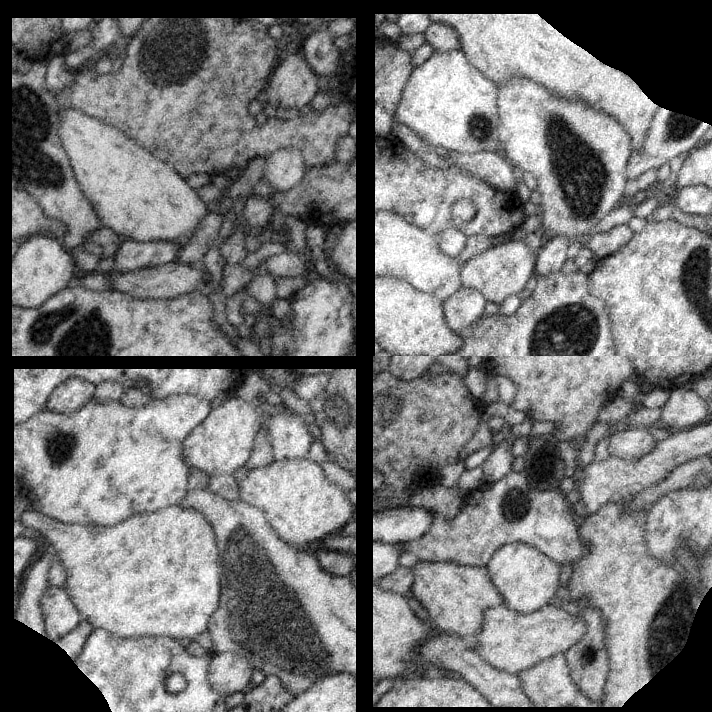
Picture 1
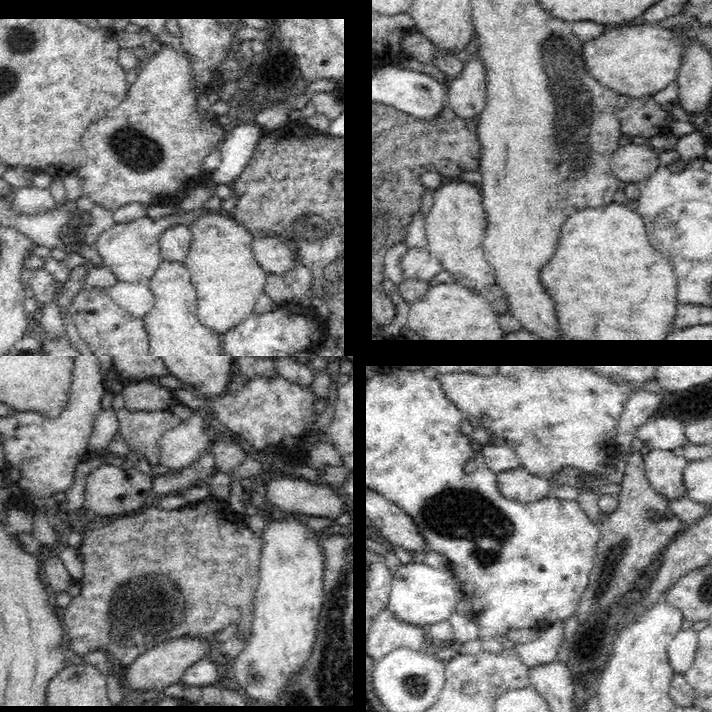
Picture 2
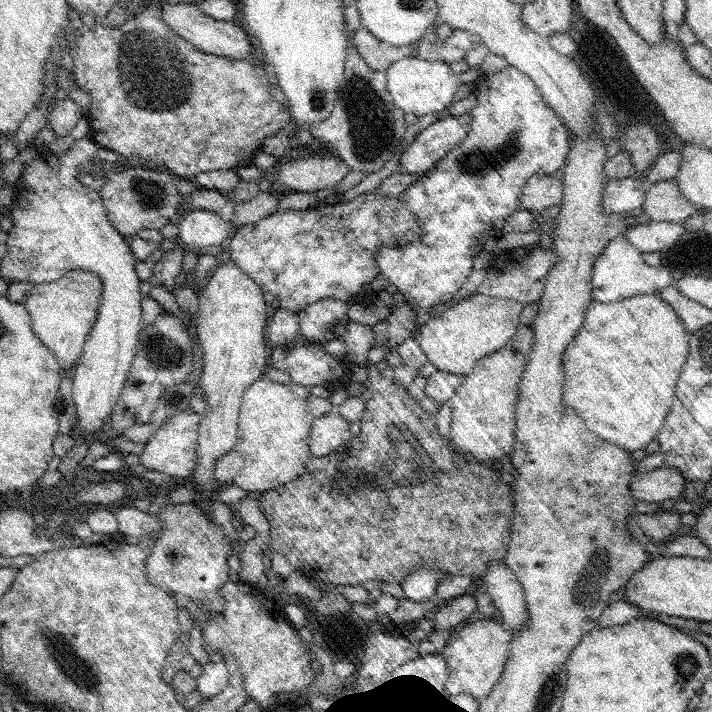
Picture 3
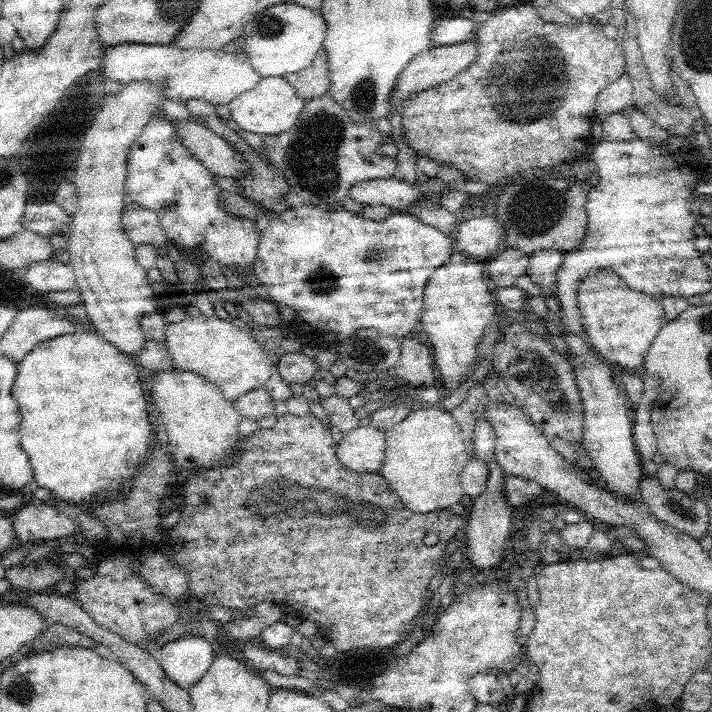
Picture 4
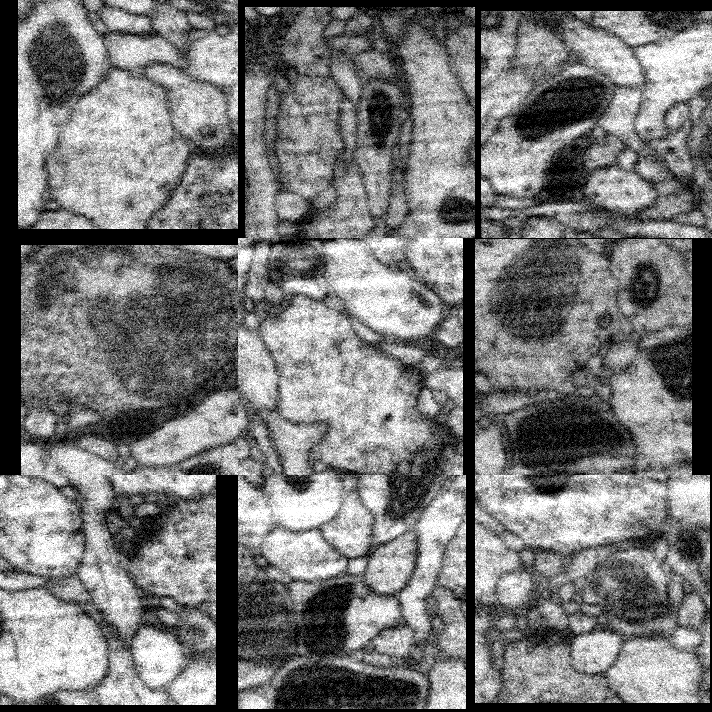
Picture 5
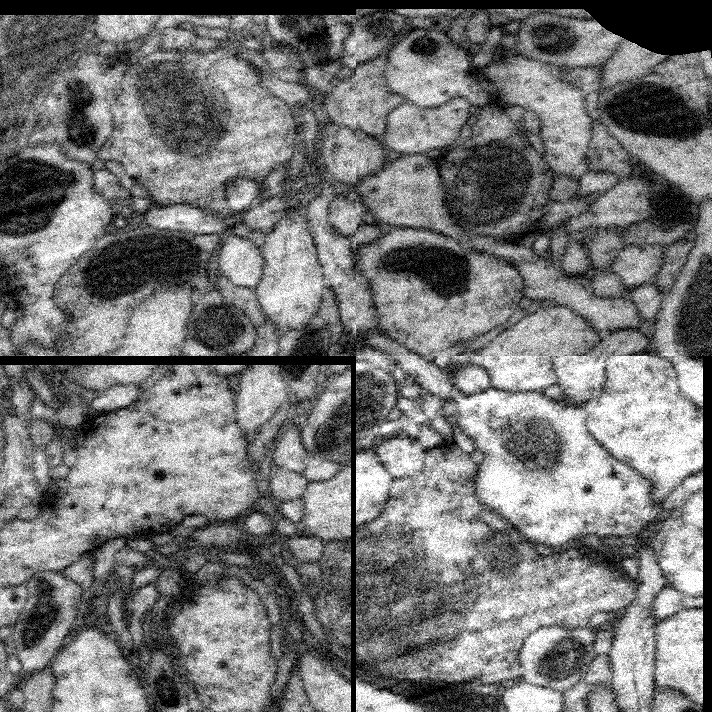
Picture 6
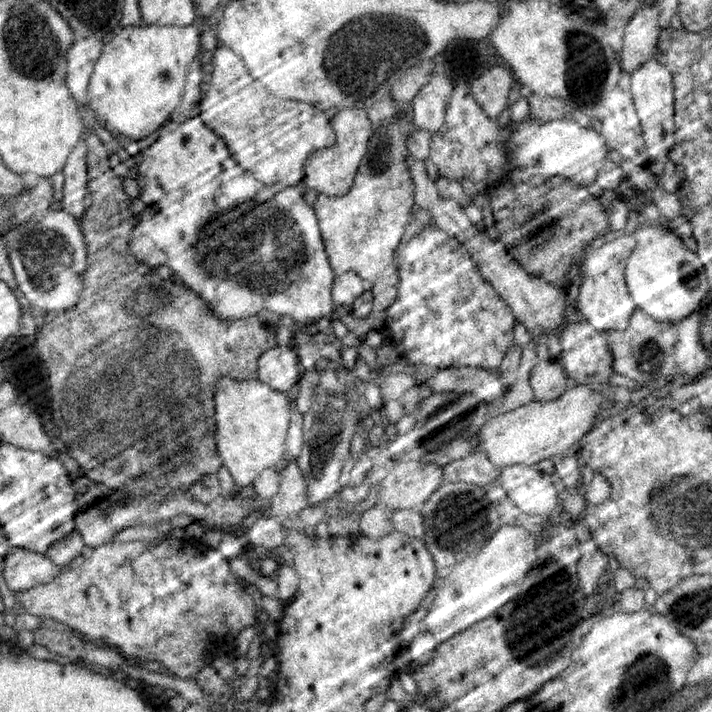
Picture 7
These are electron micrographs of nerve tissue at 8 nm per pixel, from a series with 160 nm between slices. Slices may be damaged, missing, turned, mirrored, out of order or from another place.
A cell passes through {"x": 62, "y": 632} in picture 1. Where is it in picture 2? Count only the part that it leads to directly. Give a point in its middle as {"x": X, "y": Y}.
{"x": 678, "y": 372}

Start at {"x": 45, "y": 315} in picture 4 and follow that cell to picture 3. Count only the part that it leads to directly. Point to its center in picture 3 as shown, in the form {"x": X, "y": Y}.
{"x": 694, "y": 317}

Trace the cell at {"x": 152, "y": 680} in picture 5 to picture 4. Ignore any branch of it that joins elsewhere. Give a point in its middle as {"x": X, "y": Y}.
{"x": 185, "y": 660}

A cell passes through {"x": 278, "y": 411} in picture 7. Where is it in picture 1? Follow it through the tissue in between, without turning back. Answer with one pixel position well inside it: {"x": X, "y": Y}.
{"x": 406, "y": 322}

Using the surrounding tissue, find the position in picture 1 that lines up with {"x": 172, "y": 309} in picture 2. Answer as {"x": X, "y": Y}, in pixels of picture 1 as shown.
{"x": 418, "y": 267}

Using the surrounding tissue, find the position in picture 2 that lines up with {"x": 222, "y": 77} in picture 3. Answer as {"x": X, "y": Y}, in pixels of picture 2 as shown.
{"x": 206, "y": 602}

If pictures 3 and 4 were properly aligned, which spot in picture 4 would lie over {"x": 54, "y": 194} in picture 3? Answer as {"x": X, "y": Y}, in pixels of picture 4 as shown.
{"x": 632, "y": 202}

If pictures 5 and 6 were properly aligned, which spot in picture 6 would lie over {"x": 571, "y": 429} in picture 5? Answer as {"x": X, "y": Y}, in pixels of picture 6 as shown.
{"x": 158, "y": 254}

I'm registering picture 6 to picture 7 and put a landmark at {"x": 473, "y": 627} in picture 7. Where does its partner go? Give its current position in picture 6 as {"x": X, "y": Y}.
{"x": 121, "y": 342}

